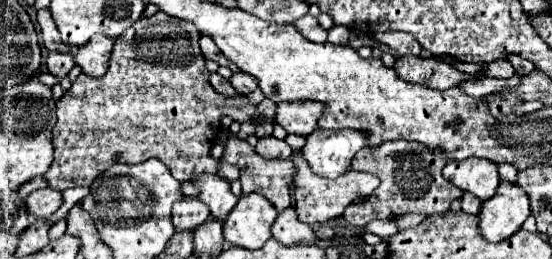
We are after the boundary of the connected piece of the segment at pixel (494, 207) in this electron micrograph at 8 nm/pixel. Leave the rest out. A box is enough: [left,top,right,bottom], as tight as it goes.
[479,181,531,241]

